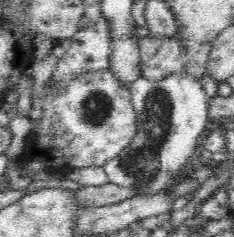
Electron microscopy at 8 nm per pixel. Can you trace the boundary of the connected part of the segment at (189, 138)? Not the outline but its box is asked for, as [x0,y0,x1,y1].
[102,73,208,196]

